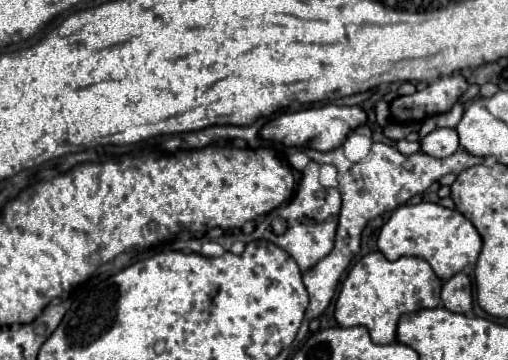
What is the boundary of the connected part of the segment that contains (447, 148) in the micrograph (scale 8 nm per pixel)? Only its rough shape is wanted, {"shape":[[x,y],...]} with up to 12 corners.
{"shape":[[435,129],[421,139],[421,151],[449,157],[459,149],[455,129]]}

